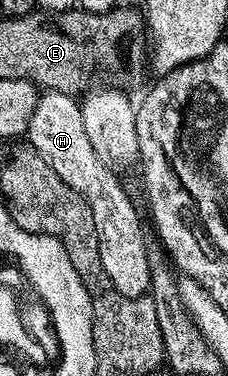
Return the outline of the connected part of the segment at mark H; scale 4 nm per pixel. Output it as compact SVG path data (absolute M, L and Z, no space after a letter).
M49 90L41 93L36 100L34 114L30 116L28 133L26 135L27 145L36 149L38 156L74 188L87 202L91 202L94 212L94 228L98 232L98 252L102 260L102 268L106 276L110 276L110 284L122 292L122 296L131 298L143 298L152 289L152 267L153 259L148 259L148 242L144 239L144 226L140 223L140 214L136 211L134 203L128 199L128 194L124 191L119 180L112 172L113 167L107 162L103 162L94 152L94 144L90 144L90 136L86 136L86 124L82 124L82 114L80 103L71 94L64 94L61 90Z

